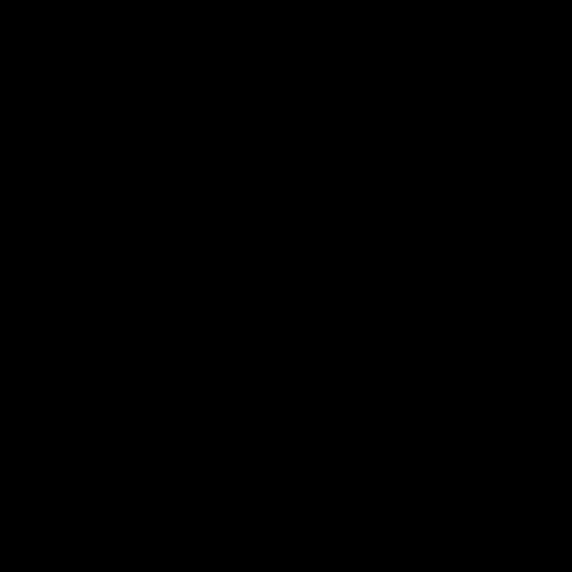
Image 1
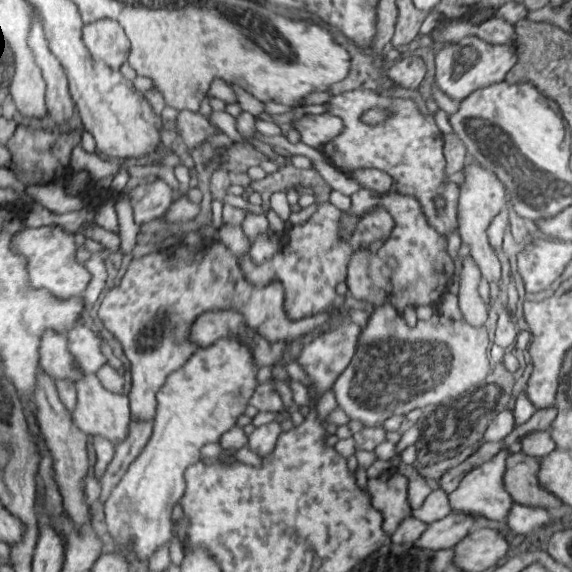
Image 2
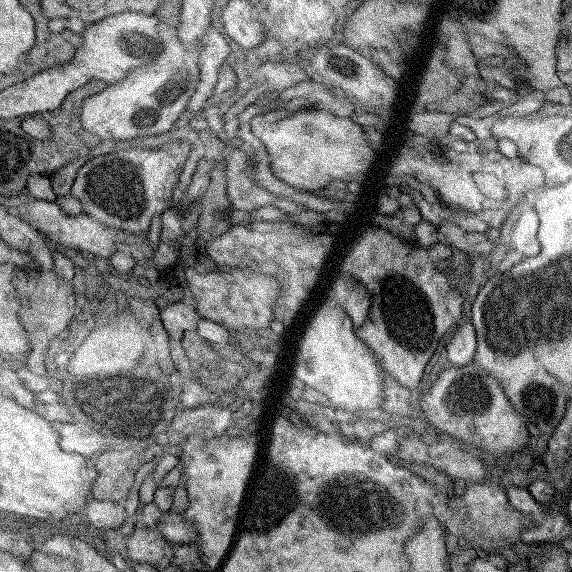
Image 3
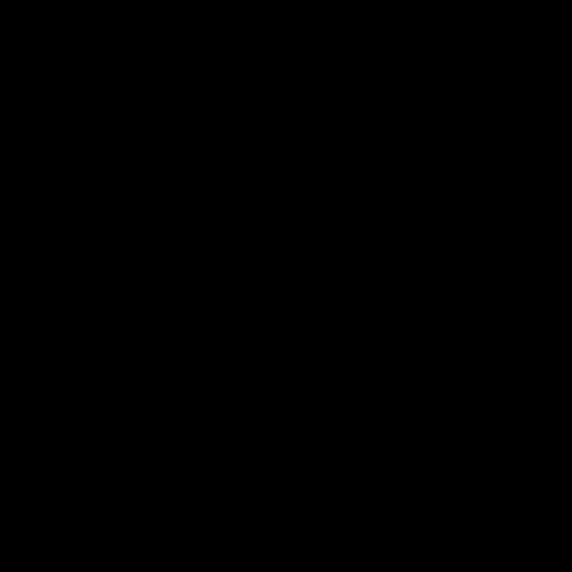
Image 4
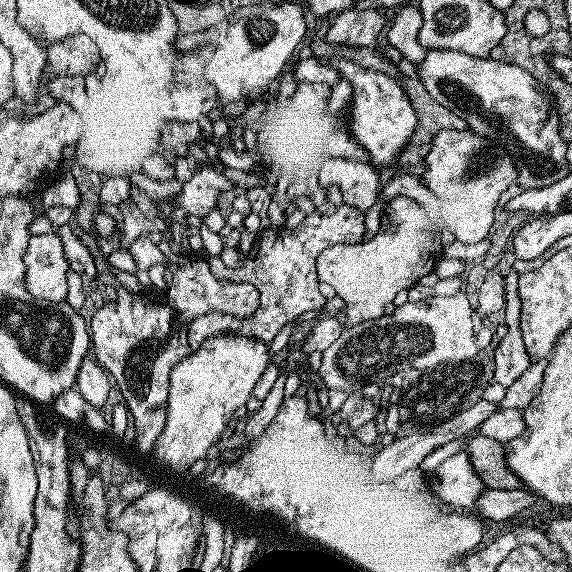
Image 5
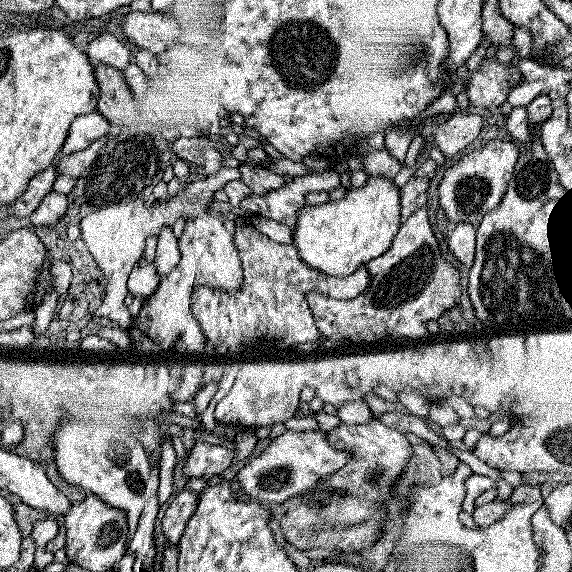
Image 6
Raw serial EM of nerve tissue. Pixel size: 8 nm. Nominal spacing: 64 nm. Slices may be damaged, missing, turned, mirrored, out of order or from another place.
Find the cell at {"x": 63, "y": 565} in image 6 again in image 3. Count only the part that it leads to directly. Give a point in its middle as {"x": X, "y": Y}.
{"x": 51, "y": 9}

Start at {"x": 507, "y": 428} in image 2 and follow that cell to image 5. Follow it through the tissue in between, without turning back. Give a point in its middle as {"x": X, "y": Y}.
{"x": 495, "y": 393}

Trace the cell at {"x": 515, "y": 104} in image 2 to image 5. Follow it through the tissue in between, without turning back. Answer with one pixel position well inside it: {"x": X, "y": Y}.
{"x": 499, "y": 100}

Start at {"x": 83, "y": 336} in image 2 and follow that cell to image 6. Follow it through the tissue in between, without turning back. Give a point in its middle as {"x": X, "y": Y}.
{"x": 462, "y": 240}

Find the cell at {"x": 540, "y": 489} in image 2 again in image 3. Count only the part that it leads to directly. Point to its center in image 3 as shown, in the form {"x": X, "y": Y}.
{"x": 115, "y": 469}

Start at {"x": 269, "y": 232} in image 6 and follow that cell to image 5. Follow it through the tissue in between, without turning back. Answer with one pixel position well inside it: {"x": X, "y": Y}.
{"x": 280, "y": 342}

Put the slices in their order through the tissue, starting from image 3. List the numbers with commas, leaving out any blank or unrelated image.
3, 6, 5, 2

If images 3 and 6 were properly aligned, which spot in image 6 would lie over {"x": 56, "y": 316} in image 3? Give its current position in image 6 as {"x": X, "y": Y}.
{"x": 59, "y": 276}

